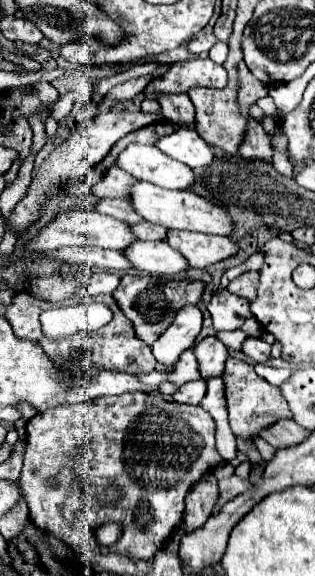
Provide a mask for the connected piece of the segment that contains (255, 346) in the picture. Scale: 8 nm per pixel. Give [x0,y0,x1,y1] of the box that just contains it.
[242,338,270,362]

